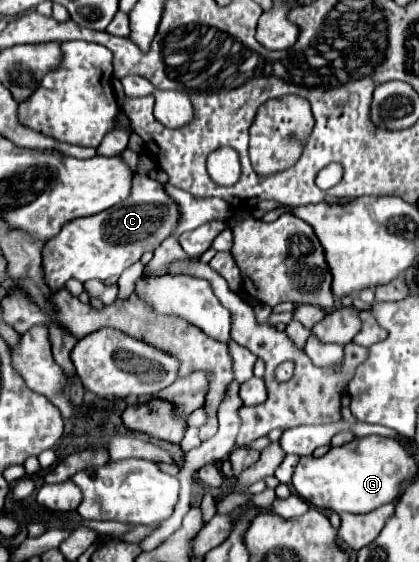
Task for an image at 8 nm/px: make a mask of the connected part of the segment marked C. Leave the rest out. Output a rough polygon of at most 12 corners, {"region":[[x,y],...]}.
{"region":[[136,174],[126,200],[44,246],[46,284],[120,276],[170,236],[178,208]]}

